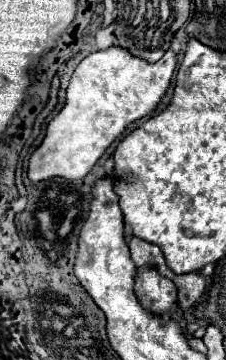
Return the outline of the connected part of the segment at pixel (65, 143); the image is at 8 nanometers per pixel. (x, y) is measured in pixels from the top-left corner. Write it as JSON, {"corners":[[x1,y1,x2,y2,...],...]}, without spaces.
{"corners":[[119,45,89,53,71,75,63,109,51,119,43,143,29,159,29,179,37,183,49,177,65,177,69,181,85,177,129,123,153,113,171,83,175,67,177,53,173,49,157,63,131,57]]}

